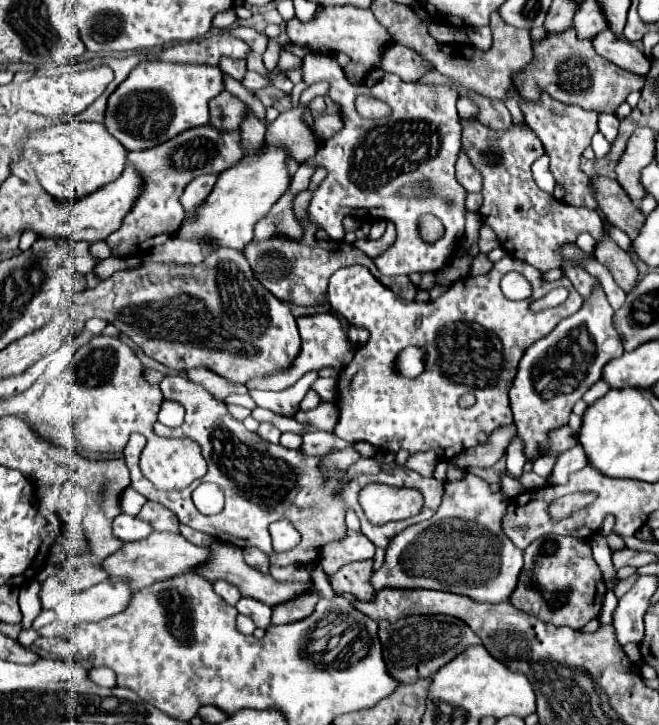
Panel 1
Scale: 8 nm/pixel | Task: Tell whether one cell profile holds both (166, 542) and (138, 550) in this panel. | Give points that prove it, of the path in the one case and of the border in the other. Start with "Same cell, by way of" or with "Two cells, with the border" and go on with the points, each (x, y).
Same cell, by way of (152, 550)

